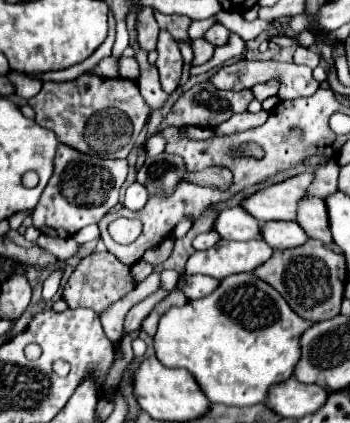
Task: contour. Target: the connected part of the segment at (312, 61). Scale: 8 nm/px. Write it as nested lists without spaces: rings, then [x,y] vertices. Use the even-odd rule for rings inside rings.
[[[297,48],[295,50],[295,62],[297,64],[305,64],[309,68],[315,68],[319,64],[319,60],[321,60],[321,56],[313,48]]]

